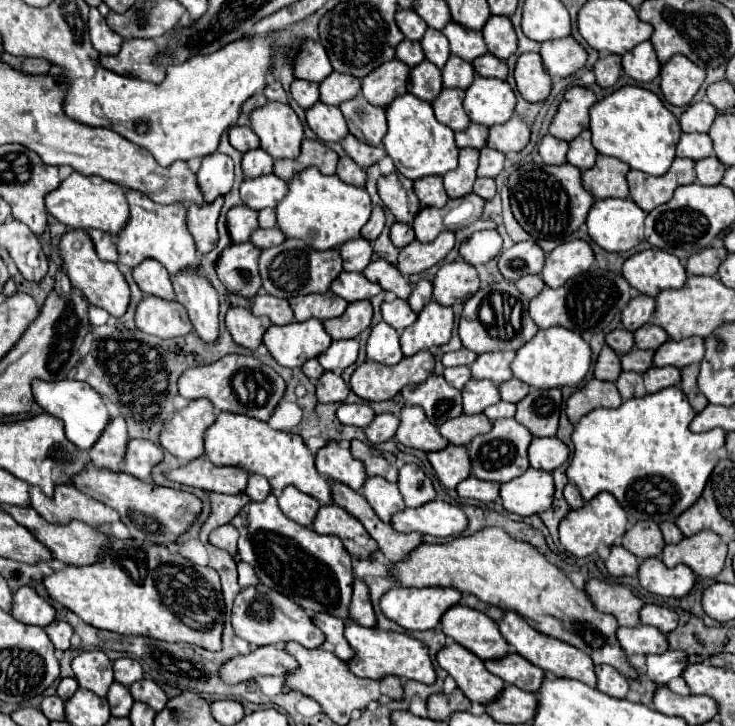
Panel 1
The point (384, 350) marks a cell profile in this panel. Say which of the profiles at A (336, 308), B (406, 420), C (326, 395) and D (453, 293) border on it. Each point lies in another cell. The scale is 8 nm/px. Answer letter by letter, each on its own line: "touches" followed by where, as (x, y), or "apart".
A: apart
B: apart
C: apart
D: apart

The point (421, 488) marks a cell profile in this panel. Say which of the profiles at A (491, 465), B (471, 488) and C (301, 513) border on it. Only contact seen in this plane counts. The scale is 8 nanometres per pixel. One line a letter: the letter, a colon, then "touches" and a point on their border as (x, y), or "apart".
A: apart
B: apart
C: apart

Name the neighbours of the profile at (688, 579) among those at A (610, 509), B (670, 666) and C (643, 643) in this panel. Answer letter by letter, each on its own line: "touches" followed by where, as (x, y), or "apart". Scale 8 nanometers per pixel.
A: apart
B: apart
C: apart

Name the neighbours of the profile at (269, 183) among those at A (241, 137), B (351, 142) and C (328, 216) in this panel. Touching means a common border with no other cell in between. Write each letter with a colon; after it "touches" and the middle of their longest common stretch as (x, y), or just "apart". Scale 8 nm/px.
A: apart
B: apart
C: touches (284, 197)

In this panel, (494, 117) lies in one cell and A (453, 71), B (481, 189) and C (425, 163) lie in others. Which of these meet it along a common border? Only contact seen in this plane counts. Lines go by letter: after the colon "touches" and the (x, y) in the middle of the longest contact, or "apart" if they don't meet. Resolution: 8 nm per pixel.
A: touches (471, 82)
B: apart
C: apart

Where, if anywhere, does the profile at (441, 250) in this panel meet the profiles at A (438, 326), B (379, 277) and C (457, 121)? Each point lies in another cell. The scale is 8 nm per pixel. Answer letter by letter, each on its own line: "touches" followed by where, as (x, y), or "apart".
A: apart
B: touches (401, 272)
C: apart

